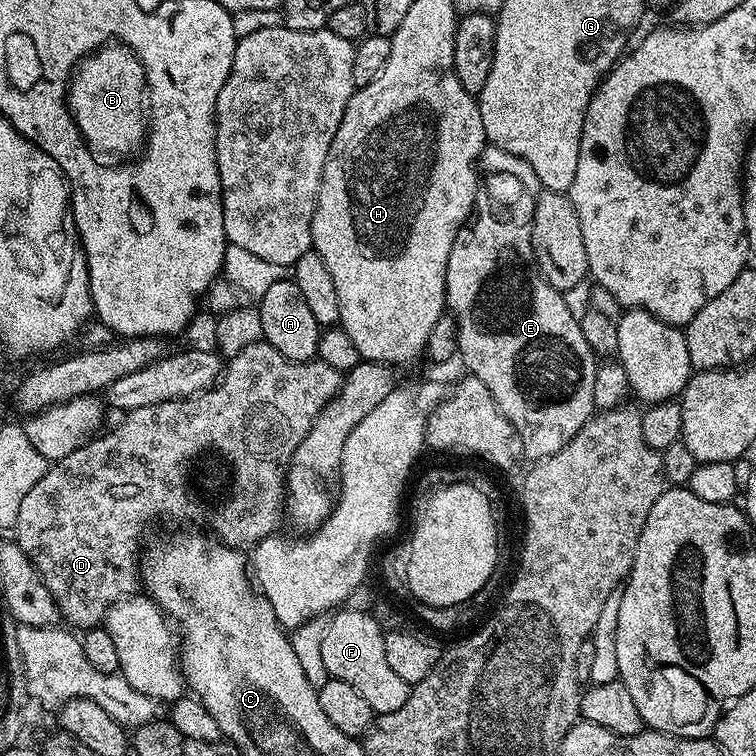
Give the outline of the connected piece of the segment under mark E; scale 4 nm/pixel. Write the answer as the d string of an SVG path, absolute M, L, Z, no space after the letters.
M491 146L485 147L484 151L480 153L478 172L483 179L478 184L474 215L471 217L470 223L461 228L460 233L454 238L454 246L450 250L450 258L446 262L444 298L447 311L456 321L456 333L460 343L459 359L464 359L464 364L468 367L465 369L471 375L477 376L490 390L500 413L506 418L510 418L514 430L518 430L518 438L522 438L524 456L527 459L530 458L529 461L535 462L544 460L550 454L562 450L562 446L566 446L566 442L570 442L570 438L574 438L574 434L578 434L578 430L582 430L582 426L594 415L594 374L598 357L586 342L586 338L582 338L577 313L575 311L572 313L571 306L564 301L565 293L561 289L550 286L544 279L544 275L540 273L540 267L536 264L536 255L532 249L532 219L534 218L536 196L542 190L538 182L538 174L534 174L530 162L526 162L506 150Z

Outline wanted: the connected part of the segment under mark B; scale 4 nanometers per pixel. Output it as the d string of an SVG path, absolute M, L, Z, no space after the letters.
M116 42L111 46L105 46L102 48L97 48L95 52L84 57L79 64L76 65L76 71L73 72L71 80L68 81L68 108L72 111L72 117L74 122L78 126L78 130L83 134L85 142L88 143L88 147L92 149L93 153L101 154L100 152L105 152L108 156L116 156L112 158L128 158L128 156L133 152L133 154L139 153L141 151L142 145L146 140L146 133L150 127L150 116L146 111L146 93L148 91L148 80L144 76L144 63L136 57L135 52L131 48Z

